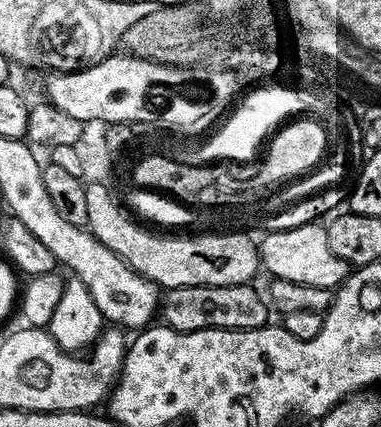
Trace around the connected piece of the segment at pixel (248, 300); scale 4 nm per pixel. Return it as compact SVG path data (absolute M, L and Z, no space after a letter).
M251 283L231 284L230 286L182 286L170 288L163 293L159 302L159 319L167 327L179 332L194 330L254 330L263 328L269 323L269 305L265 297L252 289Z

